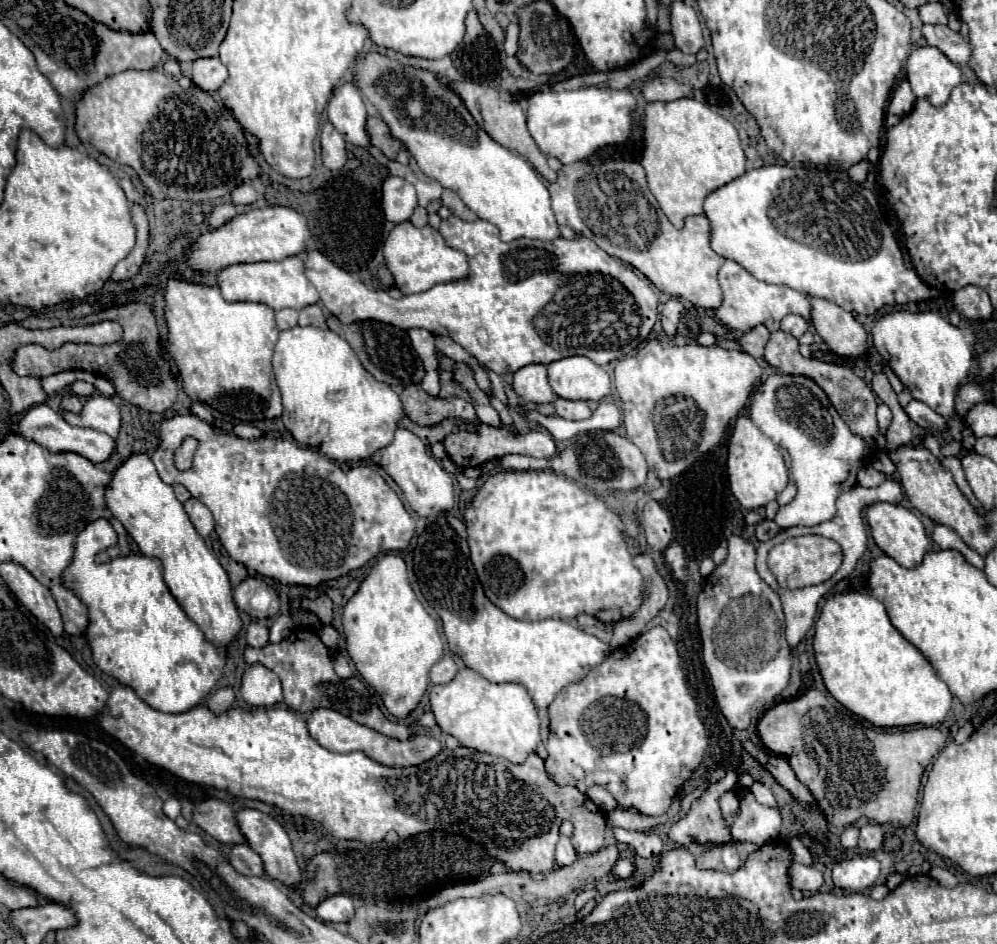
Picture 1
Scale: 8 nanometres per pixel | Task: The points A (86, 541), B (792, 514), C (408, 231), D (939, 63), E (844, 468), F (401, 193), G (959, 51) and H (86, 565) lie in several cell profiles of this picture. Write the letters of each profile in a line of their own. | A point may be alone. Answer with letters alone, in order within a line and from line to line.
A H
B E
C
D
F
G

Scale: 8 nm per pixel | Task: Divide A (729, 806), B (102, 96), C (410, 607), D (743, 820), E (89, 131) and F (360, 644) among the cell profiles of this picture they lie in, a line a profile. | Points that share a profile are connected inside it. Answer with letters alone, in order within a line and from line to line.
A
B E
C F
D

